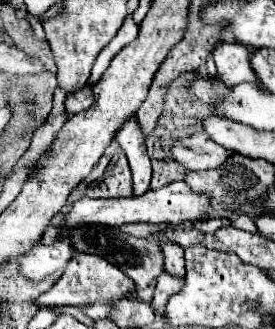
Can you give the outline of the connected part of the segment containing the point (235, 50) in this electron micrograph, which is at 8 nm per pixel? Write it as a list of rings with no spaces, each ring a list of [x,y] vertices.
[[[219,41],[213,49],[217,75],[223,77],[223,81],[227,81],[229,85],[237,85],[243,81],[251,81],[251,83],[259,85],[259,81],[255,81],[255,73],[251,73],[251,65],[247,65],[247,57],[249,57],[249,49],[245,45],[237,43],[237,41]]]

